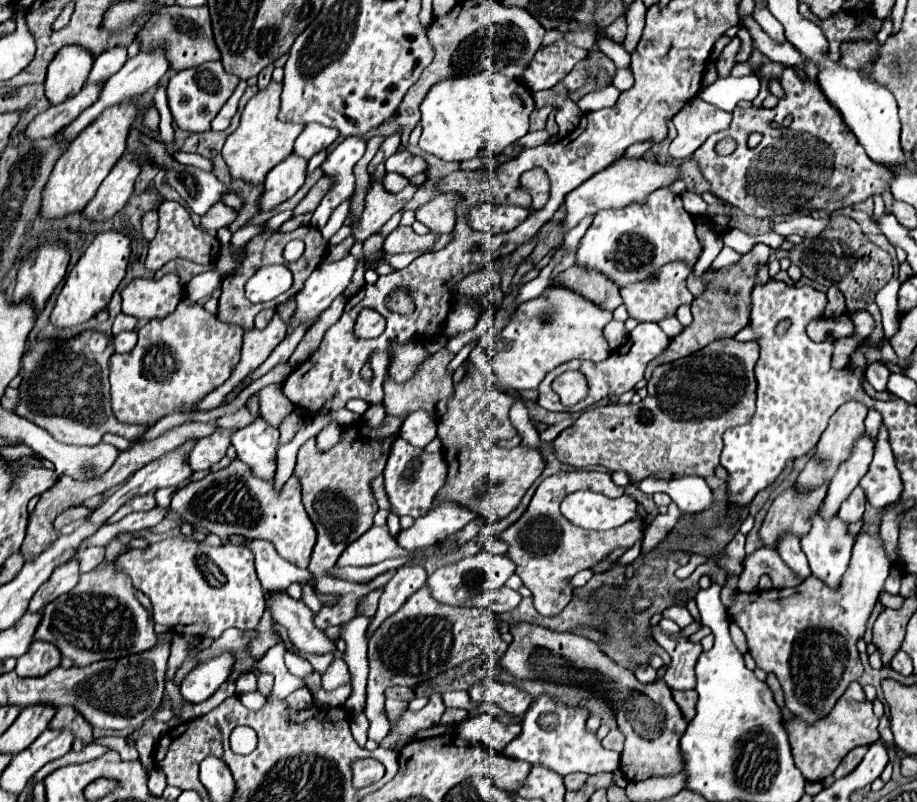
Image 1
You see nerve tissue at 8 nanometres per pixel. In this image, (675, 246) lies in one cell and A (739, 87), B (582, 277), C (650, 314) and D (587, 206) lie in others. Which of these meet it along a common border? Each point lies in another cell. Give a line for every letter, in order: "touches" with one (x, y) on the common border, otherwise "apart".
A: apart
B: touches (600, 272)
C: touches (657, 269)
D: touches (631, 204)

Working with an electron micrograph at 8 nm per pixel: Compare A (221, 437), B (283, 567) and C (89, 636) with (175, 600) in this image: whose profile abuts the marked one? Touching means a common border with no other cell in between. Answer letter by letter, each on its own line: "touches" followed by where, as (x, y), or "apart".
A: apart
B: touches (254, 570)
C: touches (137, 588)

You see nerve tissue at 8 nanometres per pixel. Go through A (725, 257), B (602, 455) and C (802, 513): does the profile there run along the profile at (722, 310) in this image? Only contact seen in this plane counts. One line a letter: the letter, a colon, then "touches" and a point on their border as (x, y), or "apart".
A: touches (729, 265)
B: touches (689, 354)
C: apart

